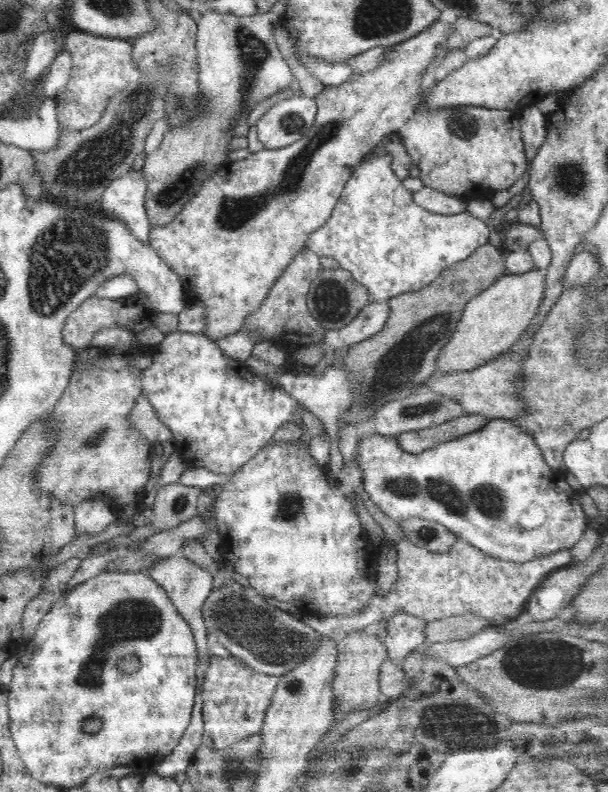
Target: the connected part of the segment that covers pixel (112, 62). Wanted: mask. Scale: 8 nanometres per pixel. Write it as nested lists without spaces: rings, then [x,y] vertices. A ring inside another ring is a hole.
[[[75,28],[69,32],[65,42],[66,51],[72,54],[73,68],[68,84],[55,99],[54,107],[59,124],[64,129],[84,130],[94,126],[100,119],[112,97],[124,90],[130,83],[138,82],[141,72],[132,61],[130,40],[93,36]]]

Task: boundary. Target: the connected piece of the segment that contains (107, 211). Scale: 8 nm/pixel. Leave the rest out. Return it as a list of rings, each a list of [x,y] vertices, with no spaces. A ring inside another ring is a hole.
[[[130,170],[127,174],[124,174],[124,176],[116,178],[116,181],[108,186],[102,198],[98,201],[97,208],[101,209],[104,215],[123,222],[138,240],[146,243],[149,240],[149,233],[152,230],[148,222],[148,215],[145,211],[146,193],[147,182],[144,180],[143,172],[141,172],[141,170],[131,172]]]

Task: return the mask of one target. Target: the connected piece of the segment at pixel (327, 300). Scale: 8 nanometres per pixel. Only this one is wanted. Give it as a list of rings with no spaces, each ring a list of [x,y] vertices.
[[[338,268],[332,271],[322,269],[312,282],[307,297],[310,314],[324,329],[340,329],[352,322],[351,320],[370,303],[370,293],[366,287],[354,280],[352,273]]]

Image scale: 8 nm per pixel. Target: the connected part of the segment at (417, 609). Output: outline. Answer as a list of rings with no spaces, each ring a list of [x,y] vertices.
[[[404,538],[396,546],[398,578],[388,594],[370,598],[370,604],[354,616],[302,614],[300,621],[331,638],[337,645],[348,632],[359,631],[378,620],[385,619],[387,622],[396,612],[407,612],[427,622],[448,616],[475,614],[489,620],[490,624],[503,625],[526,610],[528,598],[550,573],[571,564],[572,554],[571,550],[565,549],[528,562],[510,562],[486,555],[460,538],[447,554],[432,553]]]

